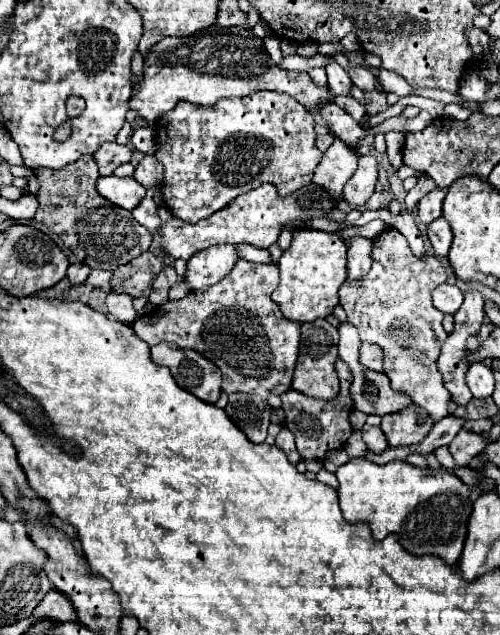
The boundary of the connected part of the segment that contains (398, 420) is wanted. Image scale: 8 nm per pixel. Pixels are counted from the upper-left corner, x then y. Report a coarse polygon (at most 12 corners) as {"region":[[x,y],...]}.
{"region":[[410,405],[384,415],[380,429],[390,447],[420,443],[434,421]]}

